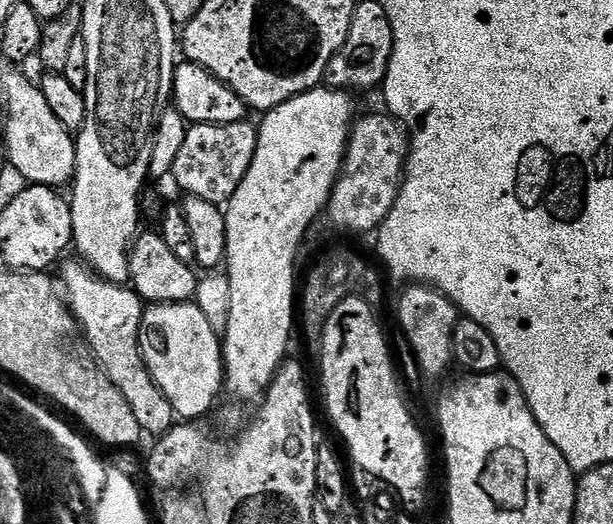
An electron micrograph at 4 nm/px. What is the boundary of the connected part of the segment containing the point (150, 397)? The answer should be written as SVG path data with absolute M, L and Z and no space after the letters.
M64 261L61 286L65 291L65 301L71 307L71 313L79 322L92 354L98 360L100 368L107 373L109 380L129 400L129 408L133 408L133 417L141 424L144 435L162 436L177 425L177 415L173 404L165 397L165 392L157 388L153 376L143 359L139 333L145 303L130 285L118 282L106 282L99 277L90 266L82 261Z

